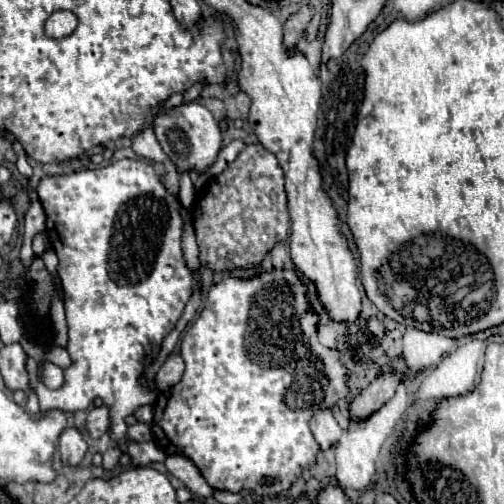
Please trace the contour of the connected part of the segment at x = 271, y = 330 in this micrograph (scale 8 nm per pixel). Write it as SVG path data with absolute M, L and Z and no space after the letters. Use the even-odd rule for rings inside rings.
M271 269L271 271L261 271L259 275L251 279L239 279L239 277L229 277L223 279L221 283L215 283L205 301L205 309L201 311L199 319L187 329L187 333L181 339L181 357L185 359L185 375L181 381L171 387L171 395L167 397L167 391L161 391L155 399L155 421L151 425L153 429L153 441L155 445L165 453L165 455L185 455L189 457L195 467L201 471L205 481L219 491L231 491L231 493L241 493L241 491L251 491L253 495L259 497L277 497L285 493L305 469L315 465L319 447L315 447L315 439L309 431L309 421L319 409L333 409L339 399L345 399L349 395L349 385L347 385L347 367L339 359L337 349L323 347L317 339L317 325L319 325L319 315L309 311L309 291L305 283L299 279L299 275L293 269ZM261 477L275 477L275 485L259 485Z

